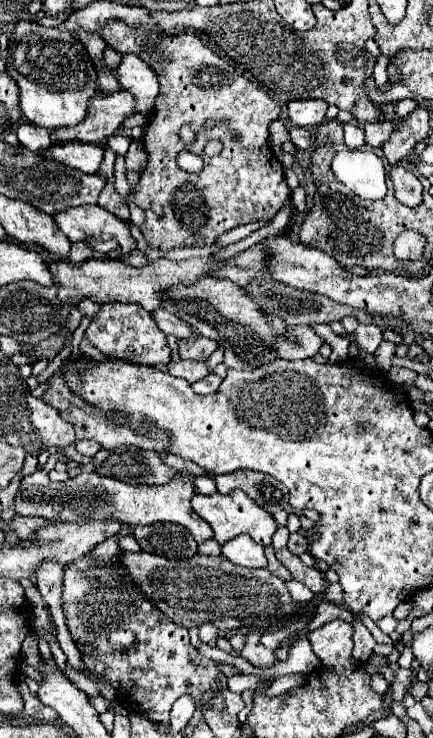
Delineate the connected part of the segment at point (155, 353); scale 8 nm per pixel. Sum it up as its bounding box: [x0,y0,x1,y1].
[84,302,170,366]

